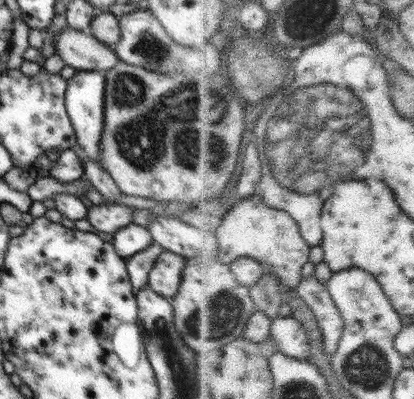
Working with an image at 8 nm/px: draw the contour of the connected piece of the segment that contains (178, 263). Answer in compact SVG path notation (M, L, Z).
M164 250L152 266L147 284L158 295L169 299L178 291L184 266L183 256Z

